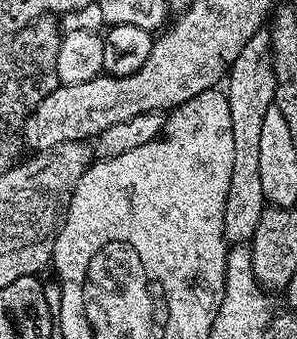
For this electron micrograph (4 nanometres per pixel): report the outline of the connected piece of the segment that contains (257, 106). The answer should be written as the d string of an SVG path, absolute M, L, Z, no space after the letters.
M263 27L251 39L247 39L243 51L227 74L227 96L231 107L231 135L235 139L235 164L231 166L231 187L227 187L227 207L223 211L225 239L229 243L252 242L255 227L267 202L263 195L263 182L259 179L259 138L263 127L263 115L273 104L275 95L275 67L269 46L269 31Z

